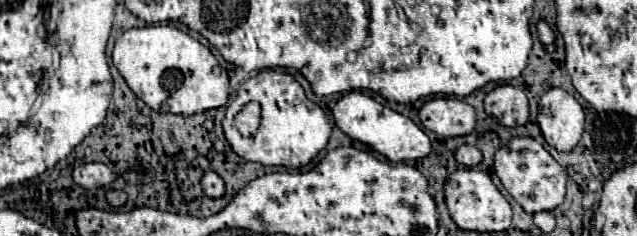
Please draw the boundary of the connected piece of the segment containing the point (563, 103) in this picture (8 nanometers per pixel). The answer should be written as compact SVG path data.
M549 89L539 101L537 125L545 141L557 151L571 151L583 135L583 107L563 89Z

